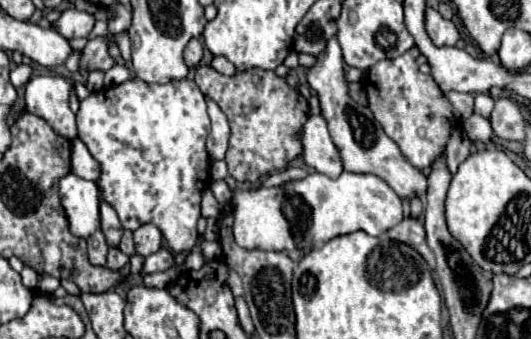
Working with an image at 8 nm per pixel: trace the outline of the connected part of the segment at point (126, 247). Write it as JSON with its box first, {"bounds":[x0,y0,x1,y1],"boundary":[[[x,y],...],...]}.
{"bounds":[119,230,135,256],"boundary":[[[125,230],[123,232],[123,238],[119,242],[119,250],[127,256],[133,256],[135,254],[135,246],[133,246],[133,232],[131,230]]]}

